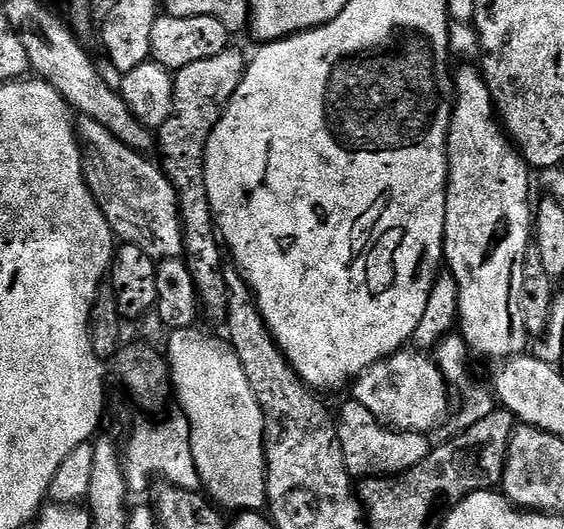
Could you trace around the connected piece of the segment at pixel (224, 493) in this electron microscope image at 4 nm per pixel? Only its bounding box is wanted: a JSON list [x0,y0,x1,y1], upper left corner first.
[167,327,266,511]

